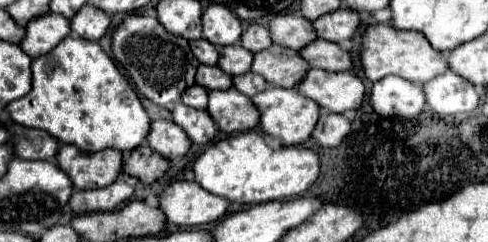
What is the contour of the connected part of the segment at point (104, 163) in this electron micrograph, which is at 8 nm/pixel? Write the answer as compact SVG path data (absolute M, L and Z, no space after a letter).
M62 145L56 153L56 165L66 171L74 189L94 189L110 185L122 167L120 151L84 153L74 145Z

